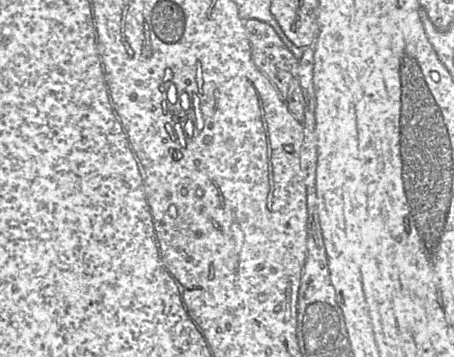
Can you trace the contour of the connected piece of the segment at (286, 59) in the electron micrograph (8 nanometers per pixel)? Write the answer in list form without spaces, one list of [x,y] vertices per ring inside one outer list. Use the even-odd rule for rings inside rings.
[[[258,19],[244,20],[244,23],[255,65],[274,84],[284,98],[291,81],[298,79],[299,58],[285,45],[270,24]]]

